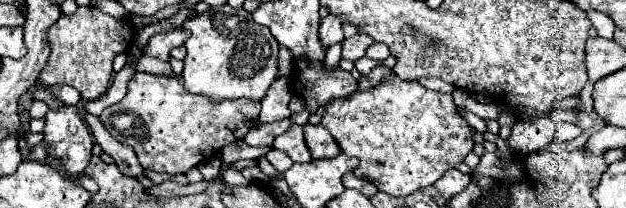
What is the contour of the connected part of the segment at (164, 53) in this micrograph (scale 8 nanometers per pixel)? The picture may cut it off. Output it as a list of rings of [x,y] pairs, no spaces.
[[[183,26],[159,32],[159,34],[151,36],[151,40],[149,40],[147,48],[145,48],[145,54],[161,58],[161,60],[169,60],[169,52],[173,48],[177,48],[177,46],[183,46],[185,38],[189,38],[189,34],[185,34]]]

